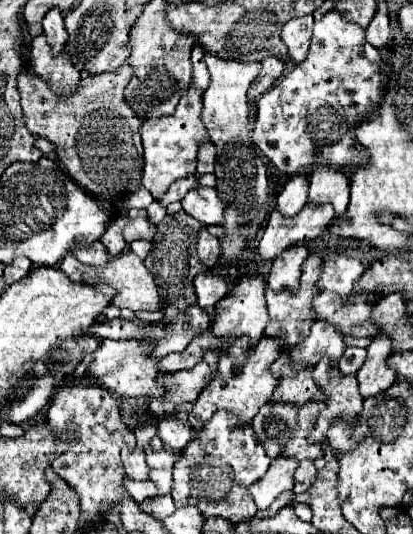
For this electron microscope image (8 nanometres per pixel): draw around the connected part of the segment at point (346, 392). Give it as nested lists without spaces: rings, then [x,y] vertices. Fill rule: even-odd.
[[[320,361],[314,367],[314,383],[328,395],[326,407],[320,411],[314,429],[308,435],[310,443],[324,443],[330,423],[334,419],[344,419],[344,423],[352,423],[352,419],[362,411],[362,397],[358,397],[356,375],[342,375],[338,367],[326,365]]]

